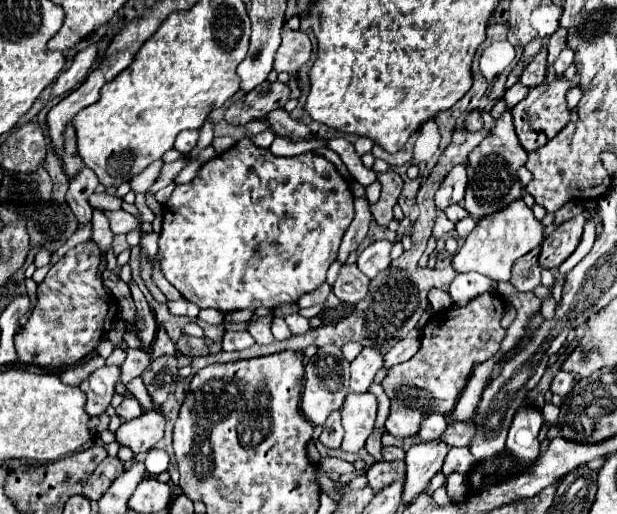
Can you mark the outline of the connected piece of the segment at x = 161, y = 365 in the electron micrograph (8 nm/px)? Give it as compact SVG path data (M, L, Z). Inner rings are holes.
M176 354L158 356L142 372L146 390L152 396L152 400L154 400L156 406L160 406L160 404L166 402L168 392L170 392L170 386L178 380L178 362L176 360L178 360Z

